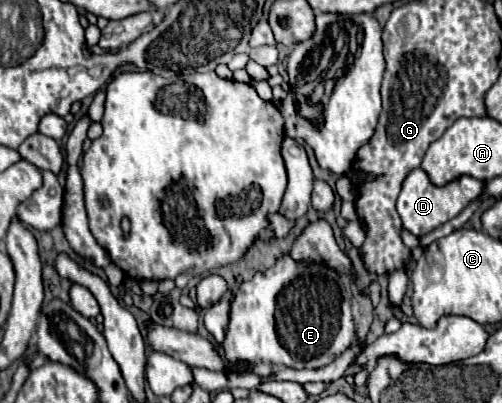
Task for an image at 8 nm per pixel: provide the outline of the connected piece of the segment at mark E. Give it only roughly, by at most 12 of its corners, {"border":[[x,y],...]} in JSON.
{"border":[[283,254],[231,300],[229,362],[327,366],[357,336],[335,268]]}

